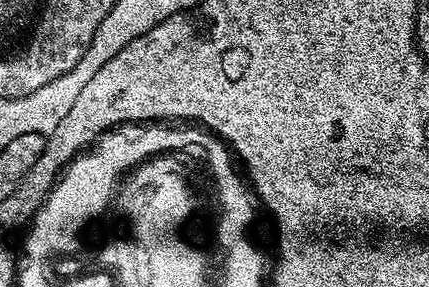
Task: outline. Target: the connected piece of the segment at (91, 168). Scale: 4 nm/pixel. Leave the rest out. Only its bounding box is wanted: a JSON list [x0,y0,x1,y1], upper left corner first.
[24,124,219,254]

